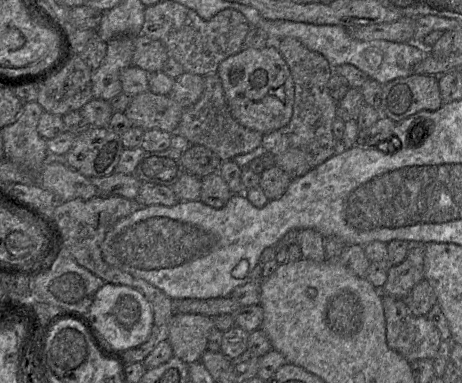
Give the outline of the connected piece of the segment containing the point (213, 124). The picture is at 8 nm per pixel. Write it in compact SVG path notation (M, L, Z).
M217 73L204 76L203 93L195 104L184 108L176 133L186 138L191 145L210 149L222 161L233 160L238 155L255 150L262 145L263 138L263 134L242 126L231 115Z

